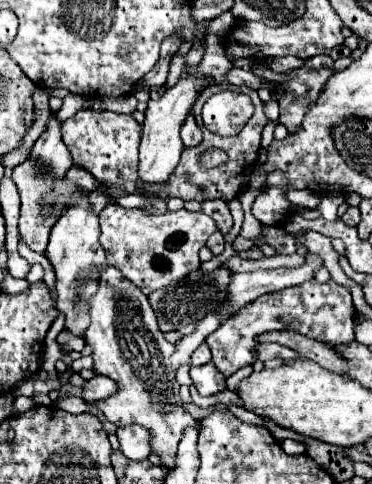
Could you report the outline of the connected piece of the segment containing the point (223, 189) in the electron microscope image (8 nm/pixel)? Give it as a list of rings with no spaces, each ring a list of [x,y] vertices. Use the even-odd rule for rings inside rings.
[[[233,86],[235,90],[251,96],[253,104],[255,104],[255,114],[251,116],[251,120],[245,124],[245,128],[241,130],[241,134],[237,134],[235,138],[221,138],[217,134],[211,134],[207,128],[205,128],[201,114],[195,116],[195,120],[199,128],[203,130],[203,142],[201,146],[197,148],[185,148],[183,154],[181,154],[181,162],[175,170],[175,174],[171,176],[171,180],[165,184],[165,186],[153,186],[161,198],[171,198],[171,196],[177,196],[181,200],[197,200],[197,202],[203,202],[203,200],[215,200],[215,198],[223,198],[223,200],[231,200],[233,196],[237,196],[243,186],[245,186],[245,178],[251,176],[251,172],[255,170],[255,162],[257,162],[257,152],[261,148],[261,130],[263,126],[269,122],[265,112],[263,112],[263,102],[259,100],[257,92],[253,92],[251,88],[245,88],[245,86]],[[205,148],[223,148],[223,152],[229,156],[229,160],[223,164],[223,168],[201,168],[201,164],[197,164],[197,156],[201,156],[201,152],[205,152]]]

